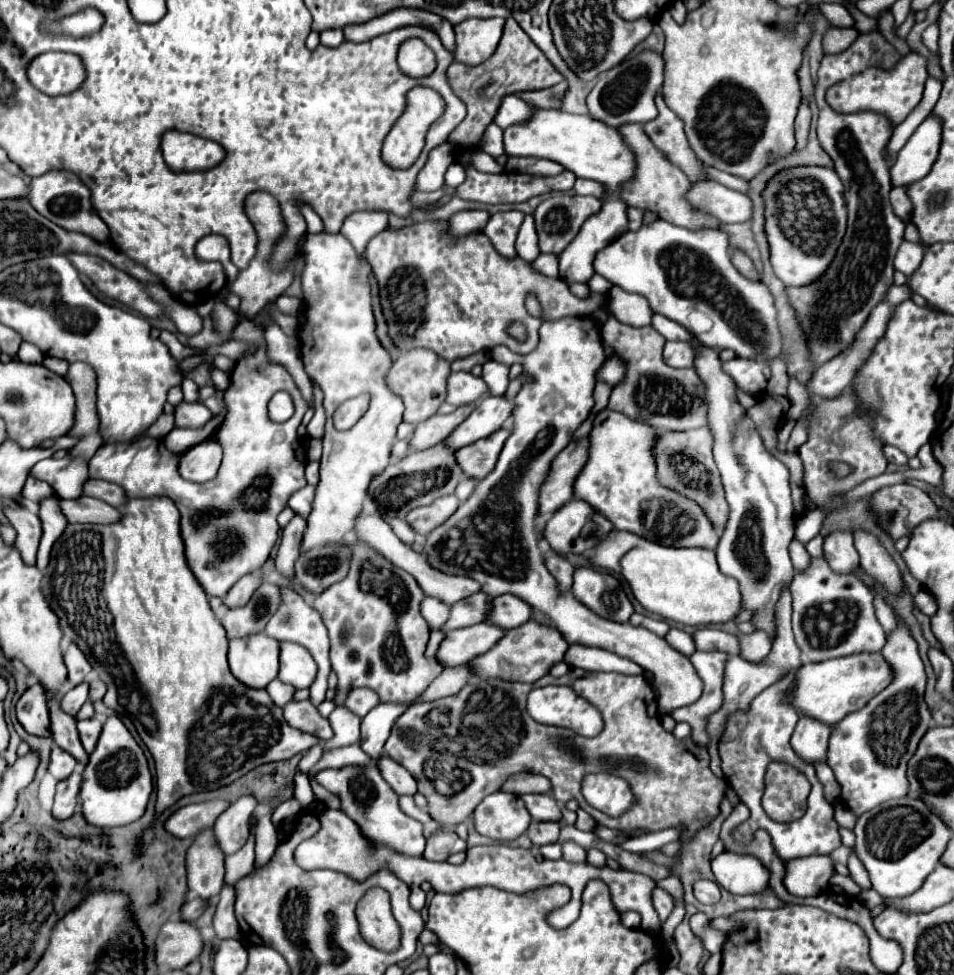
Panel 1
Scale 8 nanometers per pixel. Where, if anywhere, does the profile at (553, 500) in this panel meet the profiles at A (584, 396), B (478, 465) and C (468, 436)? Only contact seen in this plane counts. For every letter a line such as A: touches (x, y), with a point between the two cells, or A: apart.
A: touches (545, 476)
B: apart
C: apart

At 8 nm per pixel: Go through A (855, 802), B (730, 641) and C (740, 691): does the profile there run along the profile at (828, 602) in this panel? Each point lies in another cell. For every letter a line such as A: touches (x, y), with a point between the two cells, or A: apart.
A: touches (884, 644)
B: apart
C: touches (791, 626)

